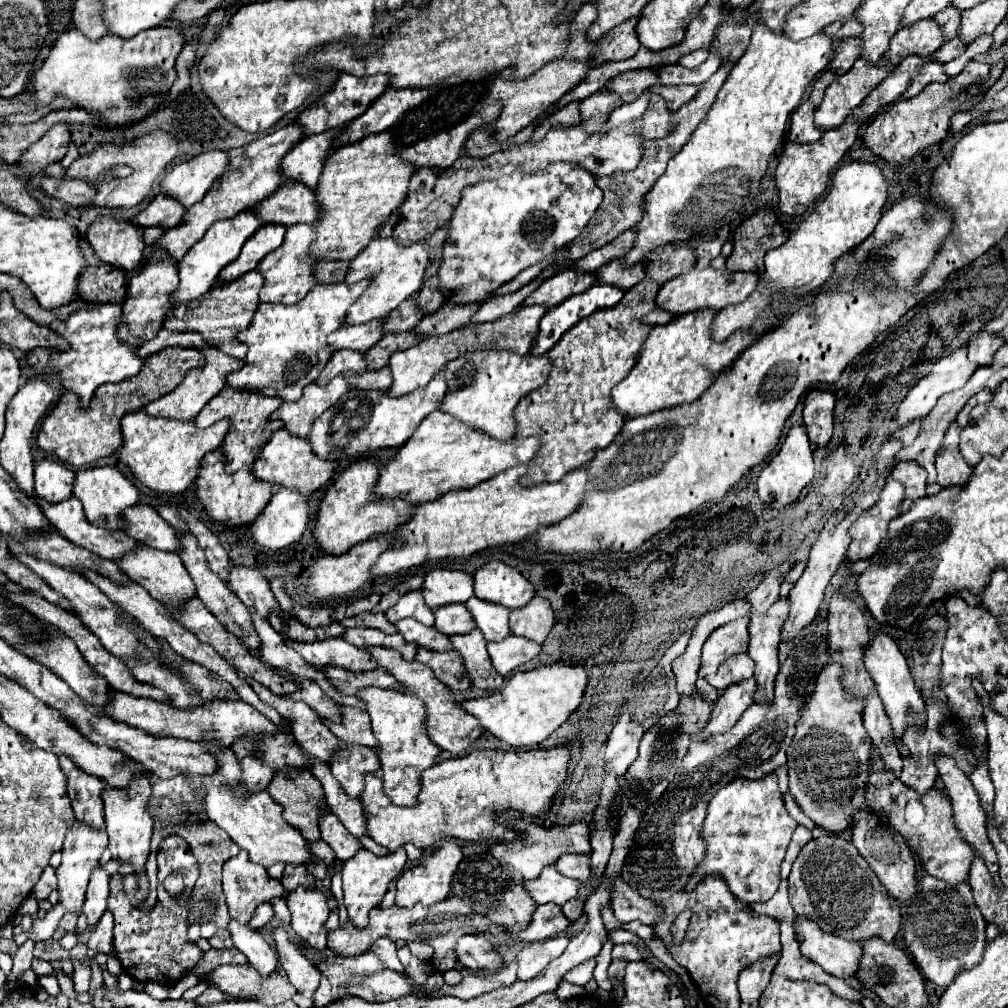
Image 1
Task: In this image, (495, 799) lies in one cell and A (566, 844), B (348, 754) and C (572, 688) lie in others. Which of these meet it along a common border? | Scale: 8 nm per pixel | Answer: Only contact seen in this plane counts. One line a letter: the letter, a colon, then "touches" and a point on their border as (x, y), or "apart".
A: touches (511, 839)
B: touches (364, 783)
C: touches (526, 747)

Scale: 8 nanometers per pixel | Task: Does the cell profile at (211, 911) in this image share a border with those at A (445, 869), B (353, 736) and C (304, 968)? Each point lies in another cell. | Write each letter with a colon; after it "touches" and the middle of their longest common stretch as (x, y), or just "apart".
A: apart
B: apart
C: apart

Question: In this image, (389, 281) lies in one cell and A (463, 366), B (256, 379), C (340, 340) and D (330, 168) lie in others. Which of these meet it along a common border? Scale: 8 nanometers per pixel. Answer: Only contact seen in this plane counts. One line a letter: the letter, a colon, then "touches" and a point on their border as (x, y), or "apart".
A: apart
B: touches (358, 296)
C: touches (361, 323)
D: touches (363, 249)

